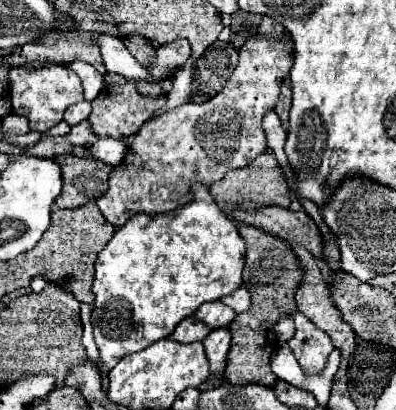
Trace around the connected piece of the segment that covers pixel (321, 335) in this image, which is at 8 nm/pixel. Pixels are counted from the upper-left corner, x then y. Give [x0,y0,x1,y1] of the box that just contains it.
[288,311,334,375]

